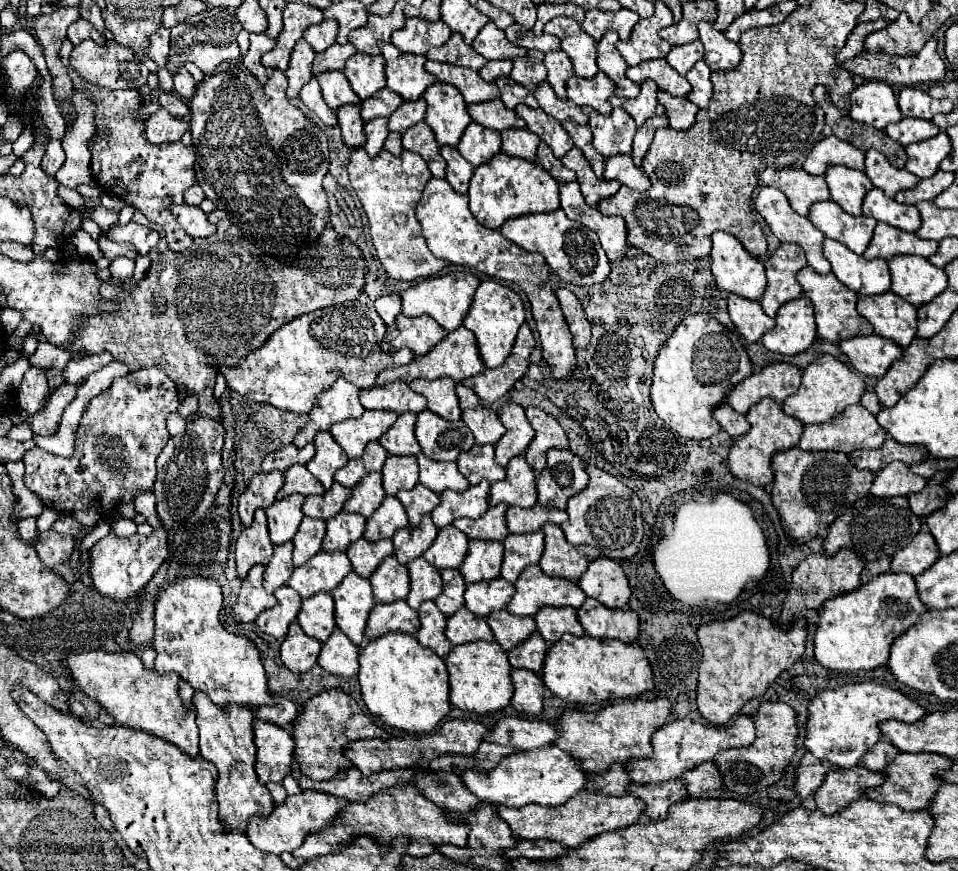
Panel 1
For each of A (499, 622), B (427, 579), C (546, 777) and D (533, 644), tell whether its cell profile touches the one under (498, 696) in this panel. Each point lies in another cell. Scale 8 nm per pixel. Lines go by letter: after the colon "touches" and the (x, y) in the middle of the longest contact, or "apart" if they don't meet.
A: touches (500, 645)
B: apart
C: apart
D: touches (508, 660)

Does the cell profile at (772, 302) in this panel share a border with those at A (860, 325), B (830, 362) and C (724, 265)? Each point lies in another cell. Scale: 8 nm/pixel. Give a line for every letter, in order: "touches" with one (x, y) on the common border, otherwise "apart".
A: touches (798, 281)
B: apart
C: touches (766, 280)

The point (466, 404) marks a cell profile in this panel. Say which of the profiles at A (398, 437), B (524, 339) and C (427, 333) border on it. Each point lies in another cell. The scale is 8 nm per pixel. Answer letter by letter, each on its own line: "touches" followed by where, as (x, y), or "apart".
A: apart
B: touches (476, 395)
C: apart

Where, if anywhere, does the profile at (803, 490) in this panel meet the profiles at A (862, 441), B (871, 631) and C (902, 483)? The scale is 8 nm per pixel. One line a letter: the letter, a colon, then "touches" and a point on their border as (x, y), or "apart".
A: touches (821, 450)
B: apart
C: touches (871, 483)

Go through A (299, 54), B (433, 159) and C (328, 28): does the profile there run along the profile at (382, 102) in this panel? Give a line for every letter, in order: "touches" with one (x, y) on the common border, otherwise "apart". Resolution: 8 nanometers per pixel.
A: apart
B: apart
C: apart

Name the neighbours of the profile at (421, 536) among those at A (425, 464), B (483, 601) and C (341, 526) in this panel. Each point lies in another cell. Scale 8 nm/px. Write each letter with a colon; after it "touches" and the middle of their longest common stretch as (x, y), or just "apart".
A: apart
B: apart
C: apart

